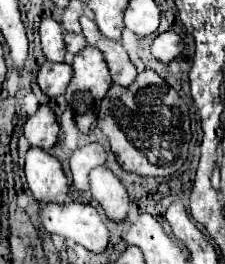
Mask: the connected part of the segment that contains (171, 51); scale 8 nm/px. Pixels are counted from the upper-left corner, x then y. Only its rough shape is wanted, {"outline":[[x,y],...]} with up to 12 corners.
{"outline":[[176,32],[158,34],[152,56],[172,62],[184,48]]}

